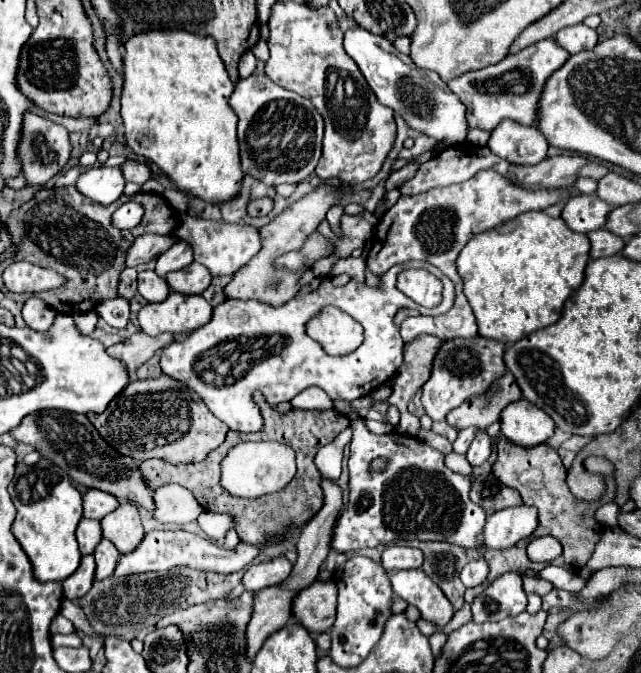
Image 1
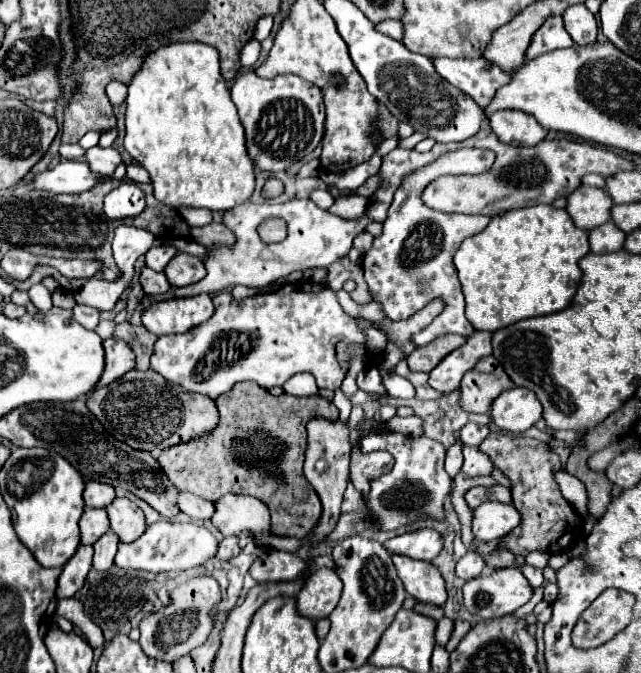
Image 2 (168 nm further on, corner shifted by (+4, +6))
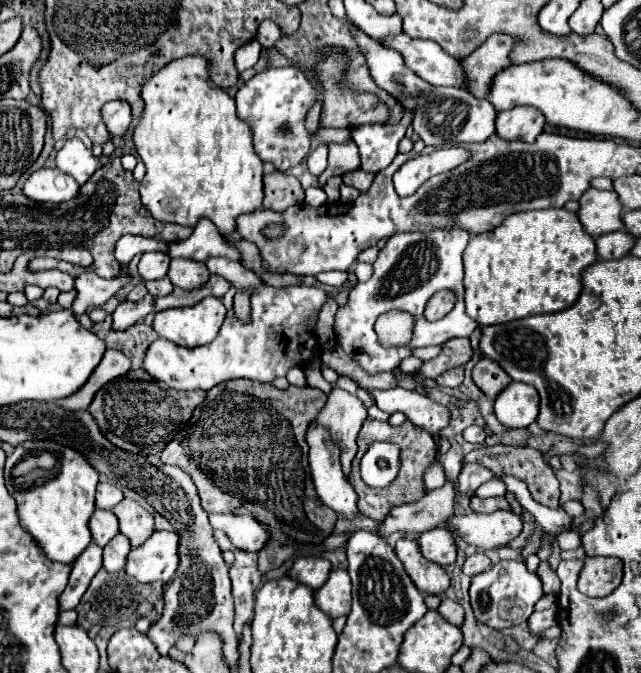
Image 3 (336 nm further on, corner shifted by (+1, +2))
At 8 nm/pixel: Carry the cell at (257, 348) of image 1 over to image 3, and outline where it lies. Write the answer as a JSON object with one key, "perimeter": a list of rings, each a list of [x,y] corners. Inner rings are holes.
{"perimeter":[[[210,257],[205,264],[211,274],[223,276],[237,291],[252,292],[250,318],[226,318],[218,336],[206,346],[184,348],[158,338],[150,344],[144,358],[144,370],[148,374],[176,390],[212,390],[236,378],[272,382],[278,376],[286,376],[290,368],[312,368],[314,362],[320,360],[316,324],[318,312],[326,304],[324,290],[308,286],[266,286],[254,272],[225,257]]]}

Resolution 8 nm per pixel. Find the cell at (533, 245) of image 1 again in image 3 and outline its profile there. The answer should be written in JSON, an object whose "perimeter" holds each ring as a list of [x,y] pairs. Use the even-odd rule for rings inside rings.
{"perimeter":[[[546,208],[512,214],[498,228],[474,236],[464,250],[466,314],[484,328],[520,320],[524,316],[566,310],[582,292],[582,270],[596,260],[594,238],[584,232],[576,212],[568,212],[566,208]]]}

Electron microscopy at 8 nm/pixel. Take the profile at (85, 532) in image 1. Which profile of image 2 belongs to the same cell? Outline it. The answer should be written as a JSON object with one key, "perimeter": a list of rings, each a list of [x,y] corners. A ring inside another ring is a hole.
{"perimeter":[[[87,506],[83,510],[79,526],[81,526],[81,544],[95,544],[109,530],[107,512]]]}

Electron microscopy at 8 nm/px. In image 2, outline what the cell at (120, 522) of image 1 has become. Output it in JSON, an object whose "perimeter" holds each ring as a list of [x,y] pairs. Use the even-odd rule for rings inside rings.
{"perimeter":[[[115,498],[115,502],[107,506],[107,514],[111,520],[111,530],[119,536],[121,542],[137,540],[147,528],[143,510],[129,498]]]}

